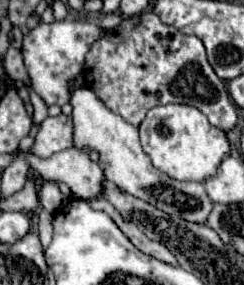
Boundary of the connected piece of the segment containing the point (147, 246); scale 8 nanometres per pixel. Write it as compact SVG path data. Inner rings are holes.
M99 198L99 200L93 200L91 202L91 206L93 208L97 208L97 210L103 210L105 214L109 214L111 218L113 218L113 222L121 228L121 232L141 250L141 252L145 252L145 254L149 254L149 256L153 256L153 258L157 258L157 260L163 260L163 262L169 262L169 264L177 264L177 260L175 260L175 256L163 246L163 244L159 244L159 242L153 242L153 240L149 240L133 222L127 222L115 208L113 208L113 204L109 204L107 200L103 200L103 198Z

